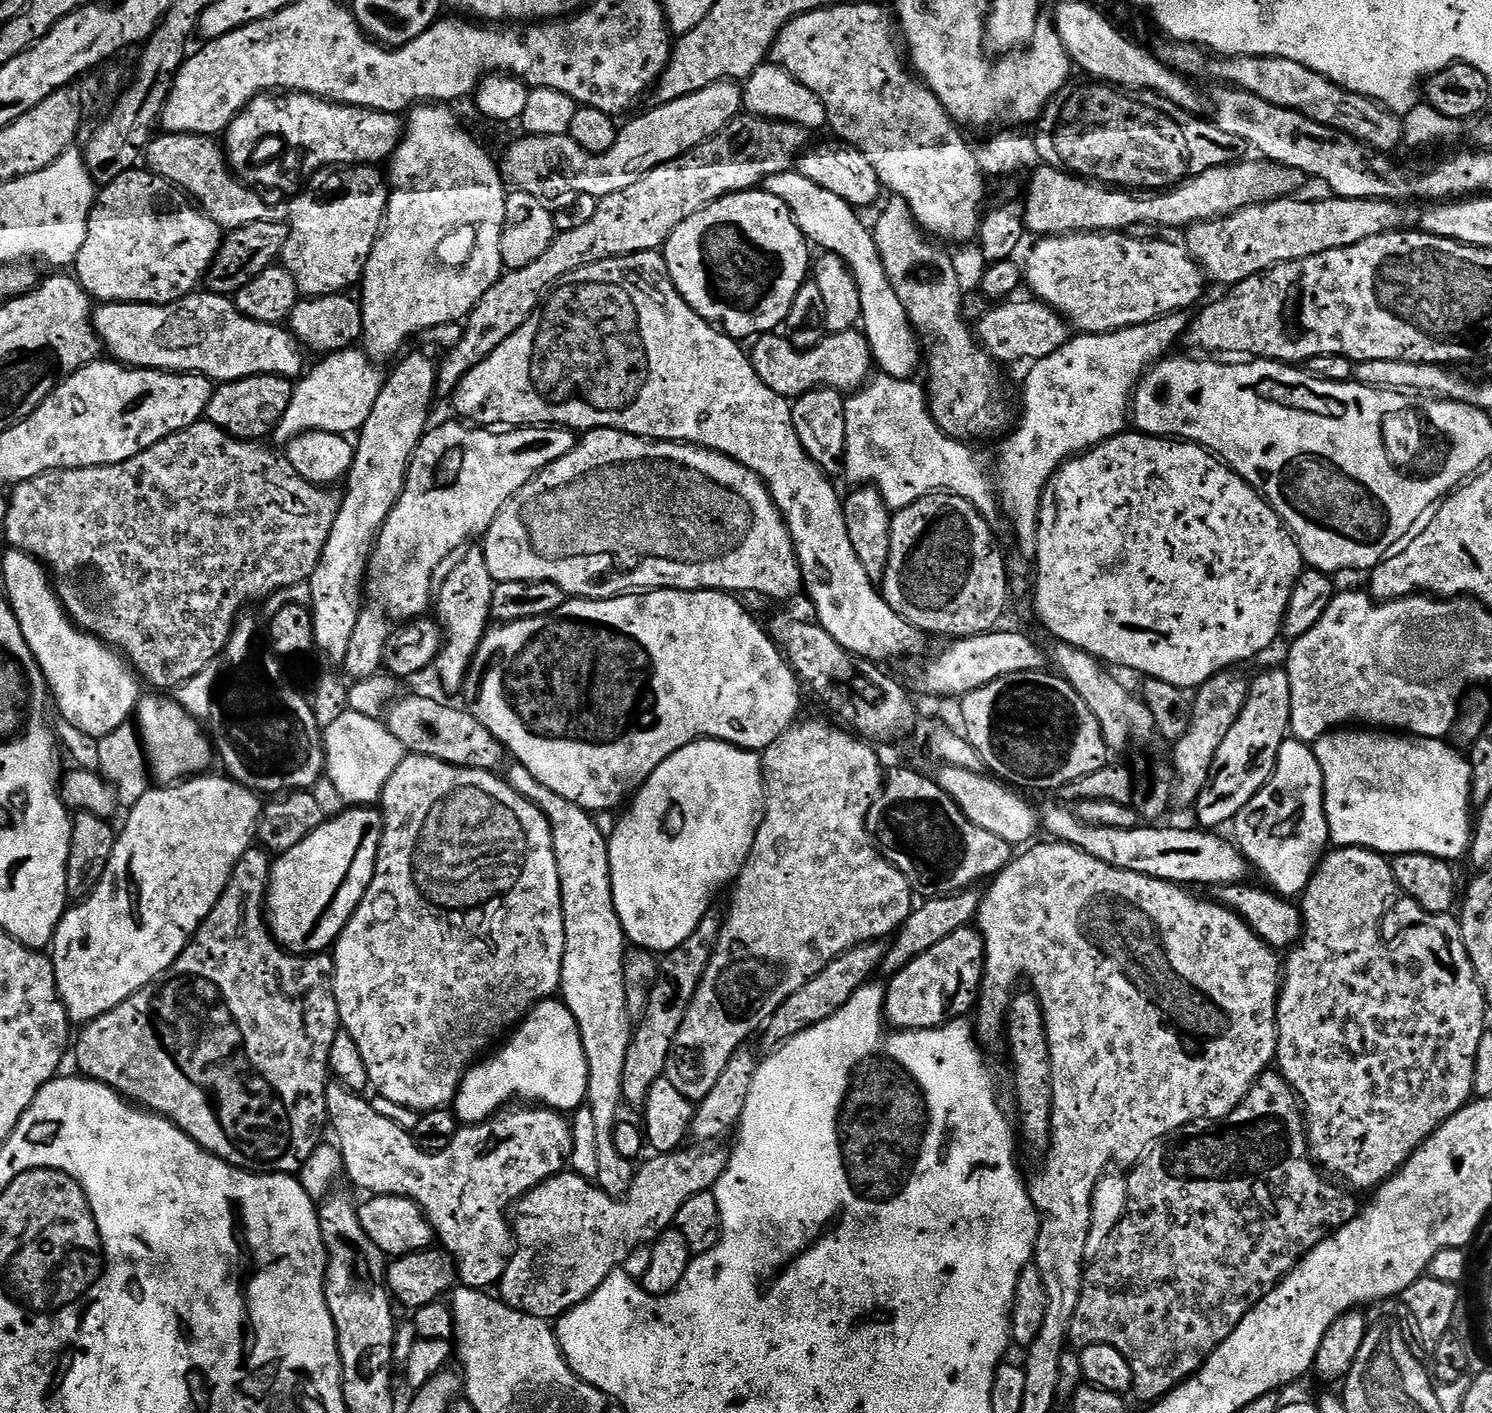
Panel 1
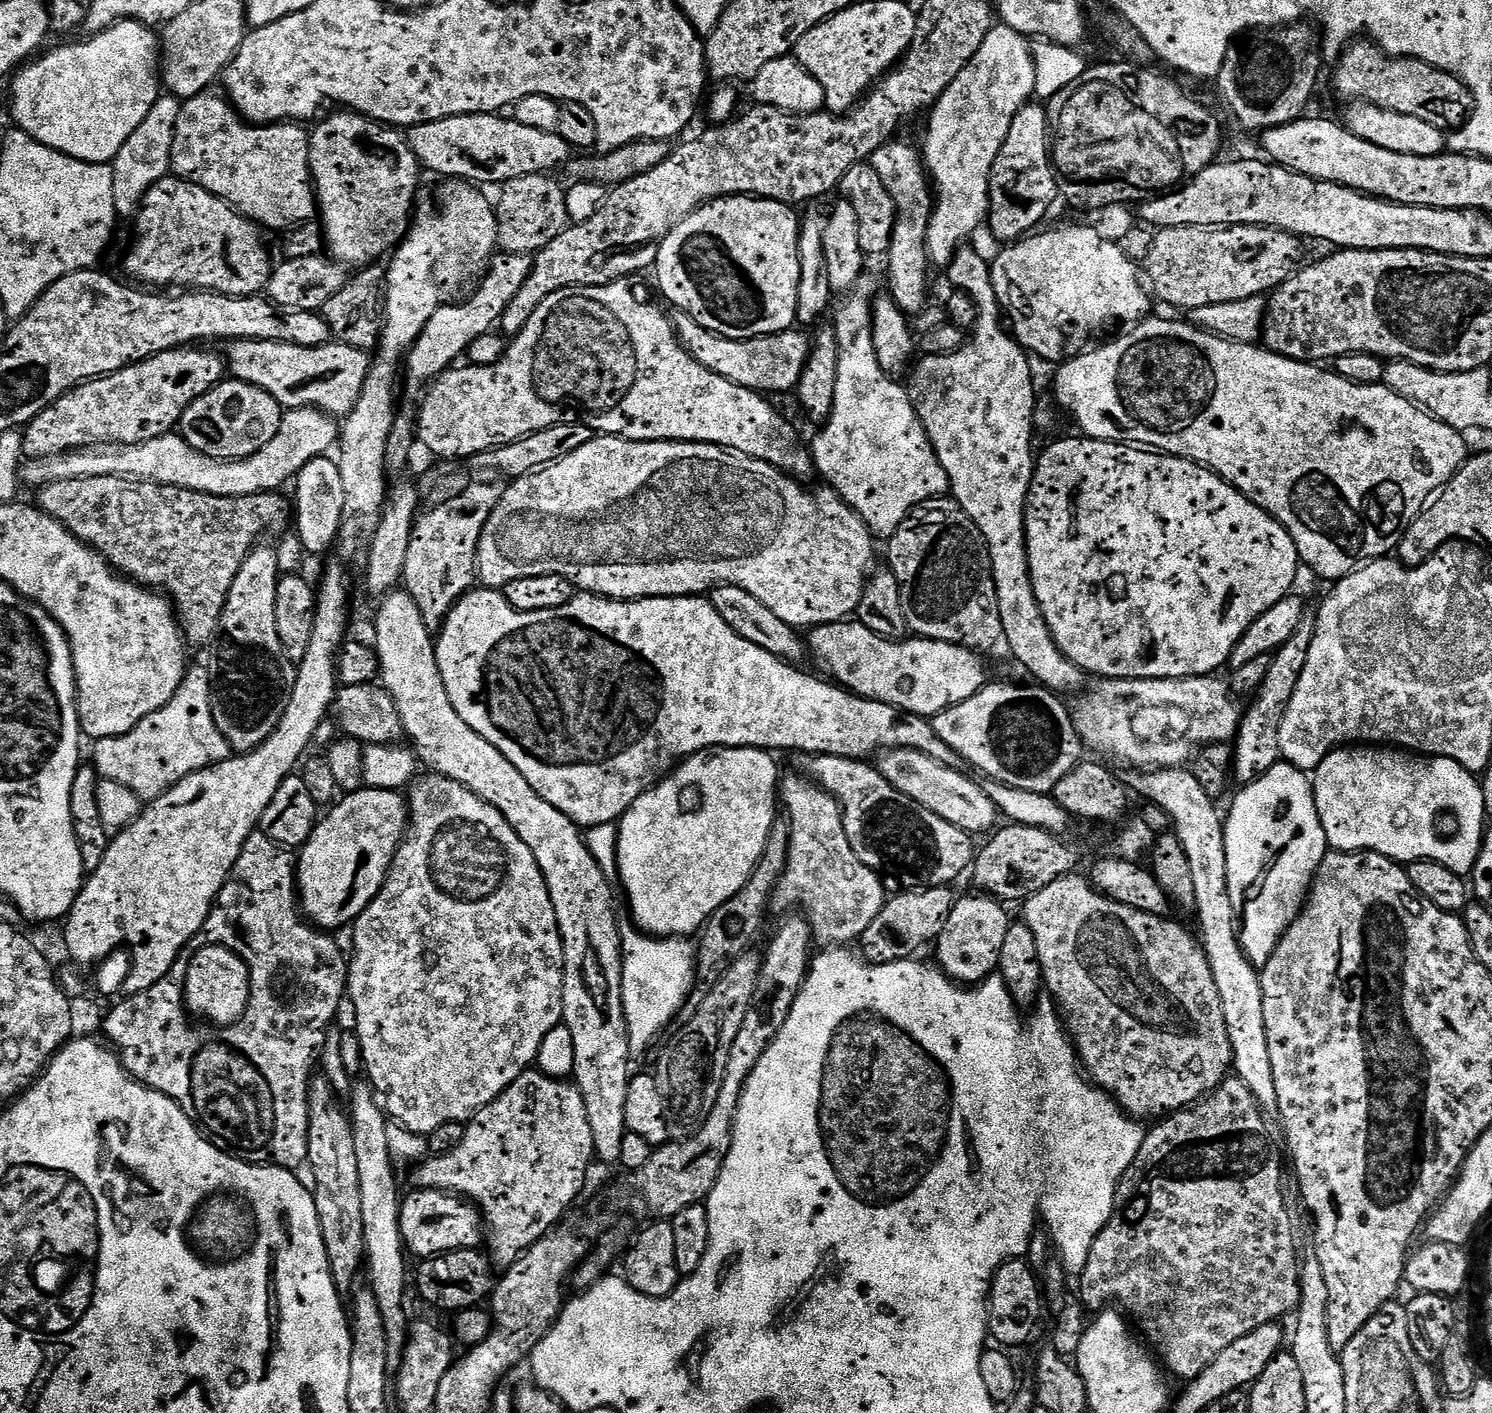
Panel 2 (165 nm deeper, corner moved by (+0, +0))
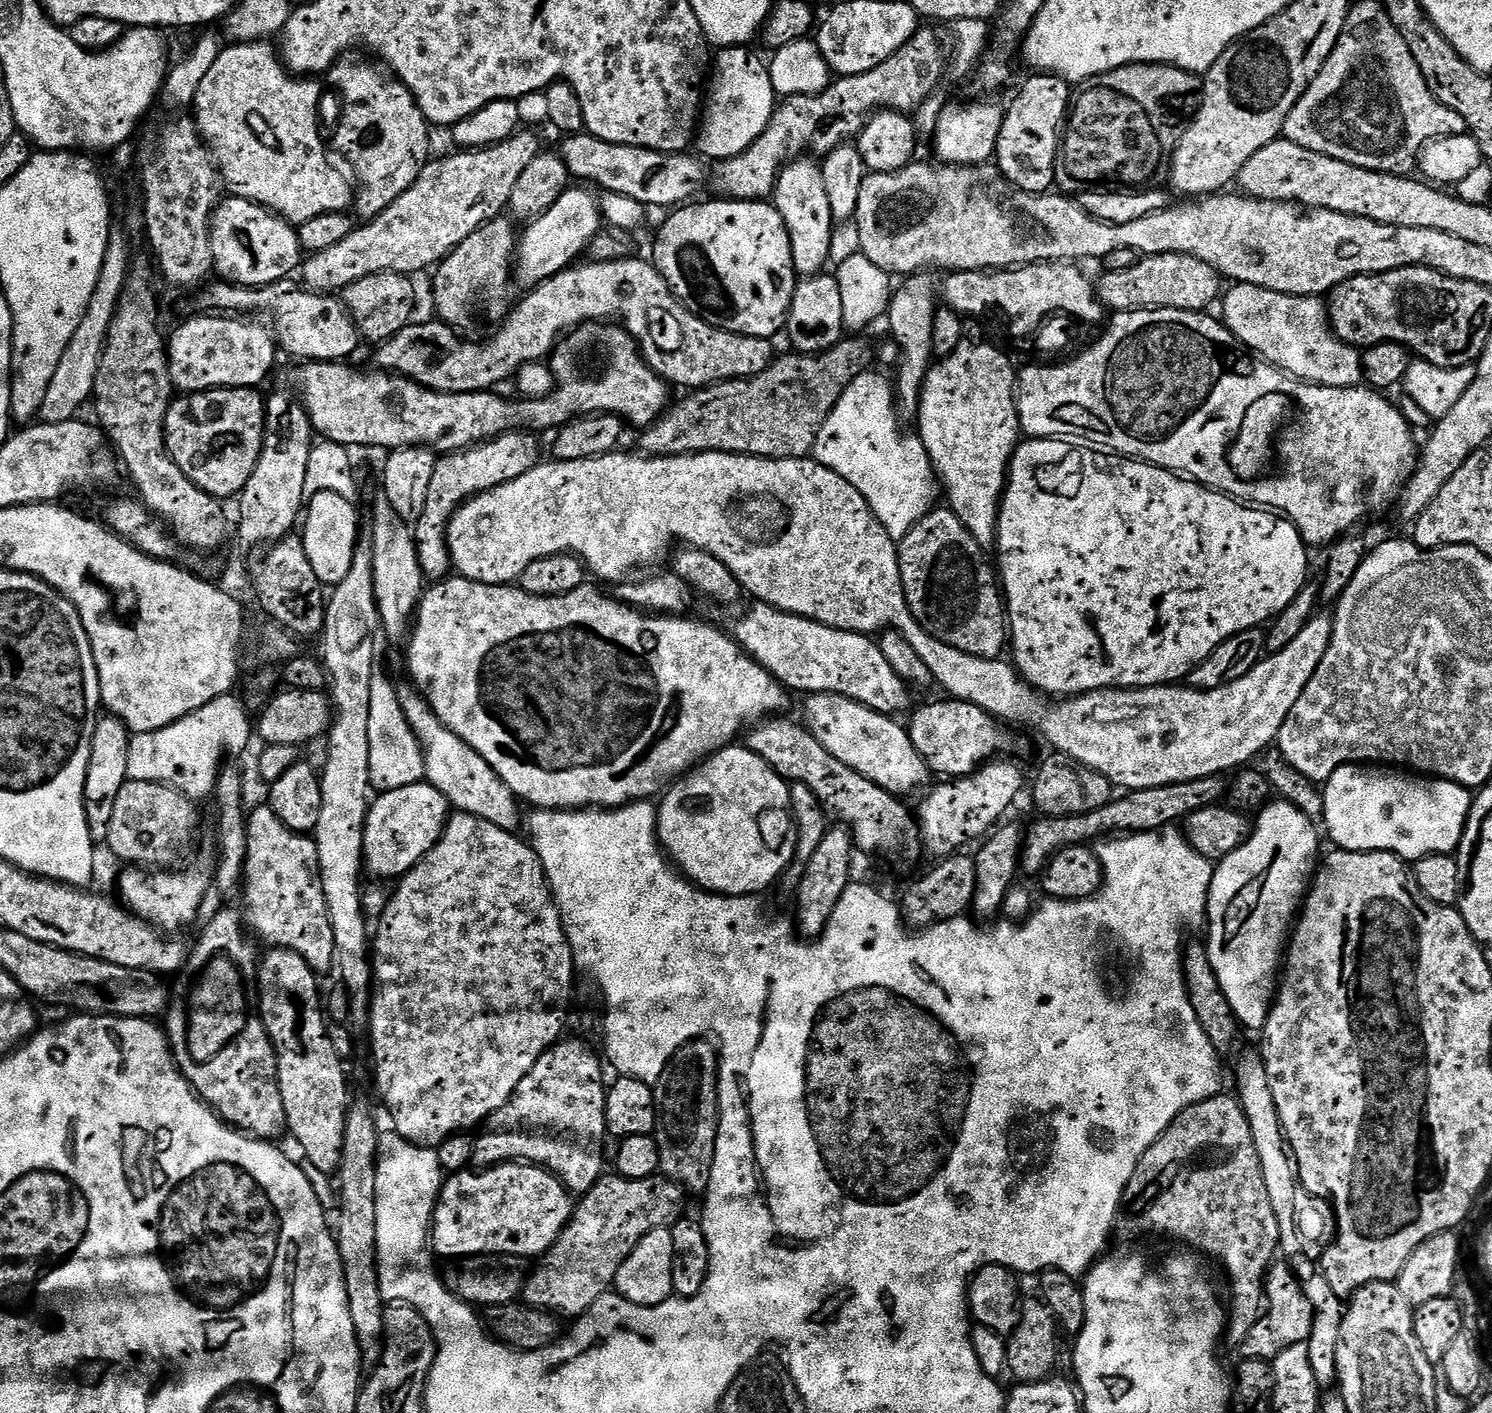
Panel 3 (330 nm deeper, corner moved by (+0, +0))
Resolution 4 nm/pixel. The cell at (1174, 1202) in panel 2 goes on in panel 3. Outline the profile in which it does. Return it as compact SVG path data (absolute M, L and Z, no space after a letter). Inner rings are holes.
M1221 1094L1206 1098L1189 1108L1183 1108L1178 1114L1178 1118L1174 1118L1172 1125L1160 1135L1158 1142L1154 1142L1154 1146L1150 1146L1150 1150L1146 1150L1146 1154L1140 1156L1138 1166L1124 1191L1122 1212L1123 1215L1132 1216L1132 1220L1128 1220L1124 1224L1125 1230L1132 1236L1148 1236L1151 1232L1165 1232L1166 1235L1173 1236L1176 1240L1185 1240L1190 1247L1197 1248L1197 1250L1192 1250L1199 1253L1201 1257L1209 1258L1208 1256L1213 1256L1214 1259L1220 1260L1225 1274L1228 1275L1229 1282L1232 1283L1232 1308L1230 1304L1230 1327L1226 1332L1226 1340L1227 1343L1229 1340L1236 1346L1243 1345L1246 1337L1252 1335L1266 1303L1264 1299L1264 1278L1277 1259L1280 1247L1280 1231L1278 1230L1278 1218L1274 1218L1274 1206L1270 1206L1270 1194L1266 1194L1266 1182L1262 1182L1262 1166L1258 1162L1258 1150L1254 1150L1254 1134L1250 1134L1250 1122L1246 1122L1246 1114L1242 1110L1239 1099L1235 1095Z

